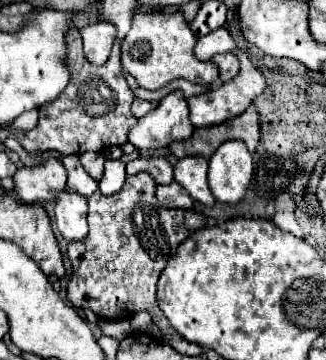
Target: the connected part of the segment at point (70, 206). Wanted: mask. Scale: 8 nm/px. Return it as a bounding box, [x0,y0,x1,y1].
[55,192,87,242]

